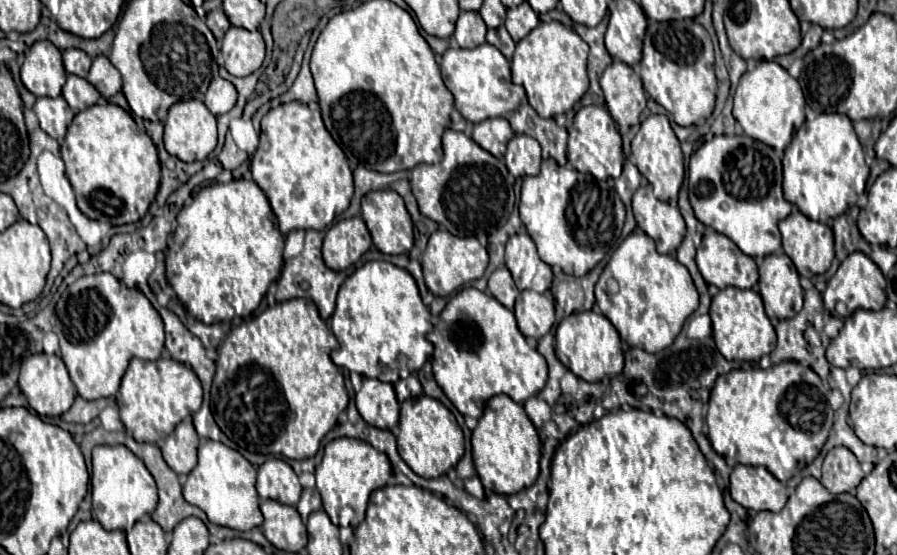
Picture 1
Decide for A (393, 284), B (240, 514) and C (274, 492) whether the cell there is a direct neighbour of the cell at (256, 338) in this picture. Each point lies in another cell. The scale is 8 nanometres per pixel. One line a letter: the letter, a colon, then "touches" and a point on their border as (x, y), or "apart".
A: touches (334, 348)
B: touches (247, 459)
C: touches (270, 458)

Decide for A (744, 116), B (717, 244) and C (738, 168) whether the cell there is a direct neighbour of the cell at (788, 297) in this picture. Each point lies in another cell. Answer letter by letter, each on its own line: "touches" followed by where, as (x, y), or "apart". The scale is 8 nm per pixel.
A: apart
B: touches (758, 274)
C: touches (771, 253)

